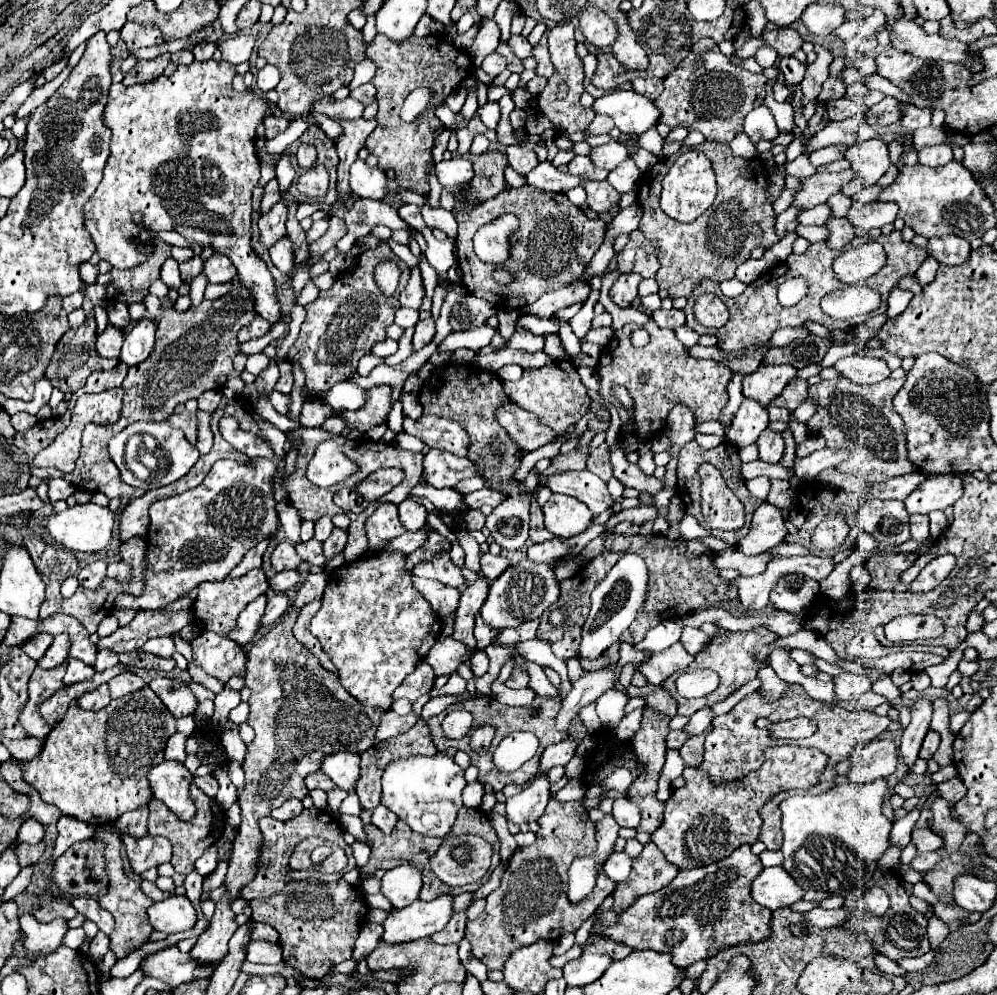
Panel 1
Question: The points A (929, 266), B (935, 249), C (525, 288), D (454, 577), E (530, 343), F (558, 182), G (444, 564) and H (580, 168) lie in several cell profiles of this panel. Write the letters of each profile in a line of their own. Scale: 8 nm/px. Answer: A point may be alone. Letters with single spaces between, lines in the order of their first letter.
A
B
C
D G
E
F
H

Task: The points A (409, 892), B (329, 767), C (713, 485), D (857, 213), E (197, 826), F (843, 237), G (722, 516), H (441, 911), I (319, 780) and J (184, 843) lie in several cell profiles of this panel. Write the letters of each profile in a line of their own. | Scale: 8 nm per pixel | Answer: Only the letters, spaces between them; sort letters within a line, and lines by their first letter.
A
B
C G
D
E J
F
H
I

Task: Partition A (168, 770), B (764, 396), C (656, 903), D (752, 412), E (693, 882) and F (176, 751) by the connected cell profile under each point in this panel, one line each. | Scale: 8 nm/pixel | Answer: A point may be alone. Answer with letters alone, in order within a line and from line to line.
A
B
C E
D
F

